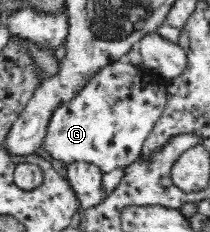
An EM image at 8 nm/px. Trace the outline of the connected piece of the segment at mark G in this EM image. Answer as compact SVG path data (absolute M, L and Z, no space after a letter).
M125 59L100 69L70 102L50 117L41 148L52 158L89 162L102 174L125 169L142 154L144 141L166 108L167 99L148 70Z

